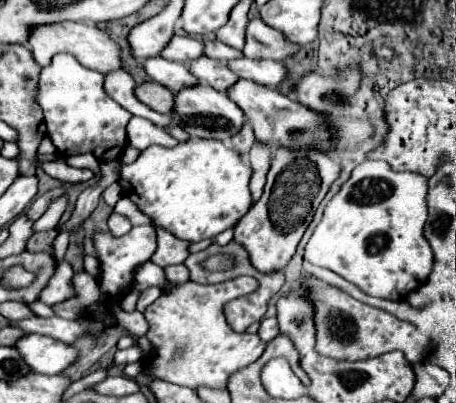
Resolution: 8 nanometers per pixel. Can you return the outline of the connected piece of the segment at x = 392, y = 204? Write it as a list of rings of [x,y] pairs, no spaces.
[[[364,161],[326,205],[324,217],[306,245],[304,259],[338,273],[372,297],[406,299],[408,293],[426,283],[434,265],[430,243],[424,237],[426,193],[426,177],[396,173],[386,161]]]

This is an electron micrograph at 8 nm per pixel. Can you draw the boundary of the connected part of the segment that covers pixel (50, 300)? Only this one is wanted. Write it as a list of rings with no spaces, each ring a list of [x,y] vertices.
[[[58,261],[56,273],[46,285],[46,289],[40,293],[40,301],[44,305],[58,305],[60,301],[74,297],[74,285],[72,285],[72,265],[68,261]]]

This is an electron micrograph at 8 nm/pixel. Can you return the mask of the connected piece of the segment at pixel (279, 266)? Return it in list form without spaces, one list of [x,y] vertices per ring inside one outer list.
[[[284,147],[276,149],[276,157],[272,159],[268,181],[260,201],[234,227],[234,241],[244,245],[250,263],[260,273],[284,271],[312,221],[314,211],[330,191],[332,183],[338,179],[338,173],[340,165],[332,161],[326,153],[290,151]]]

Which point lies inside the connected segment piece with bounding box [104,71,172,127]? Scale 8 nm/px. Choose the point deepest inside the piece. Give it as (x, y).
(119, 85)

